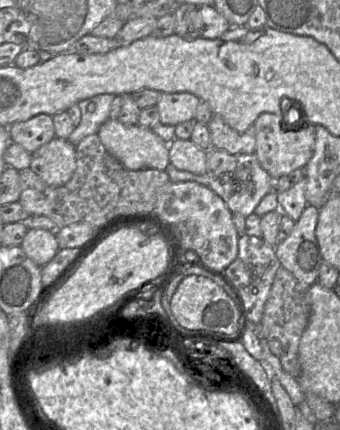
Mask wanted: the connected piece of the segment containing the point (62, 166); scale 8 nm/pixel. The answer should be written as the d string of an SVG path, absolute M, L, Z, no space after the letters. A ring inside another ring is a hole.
M55 137L31 154L29 168L50 187L63 186L76 169L75 146Z

